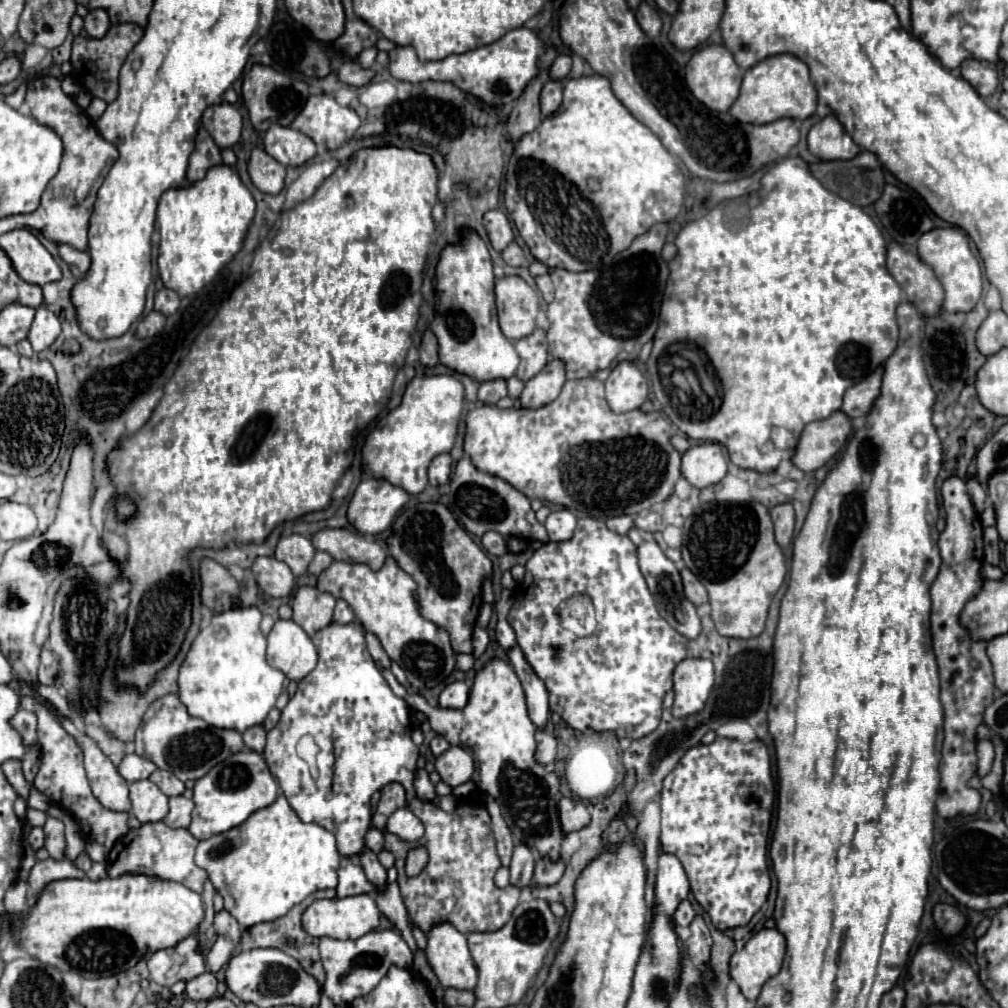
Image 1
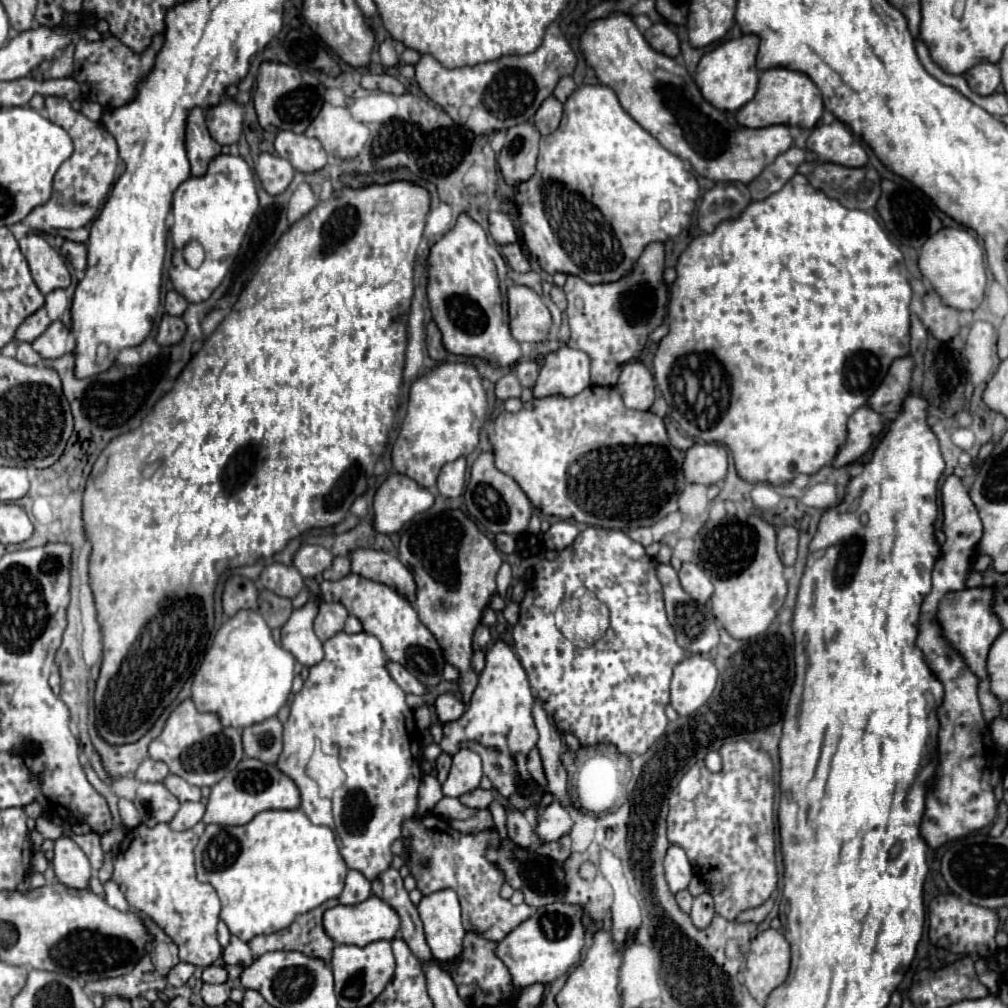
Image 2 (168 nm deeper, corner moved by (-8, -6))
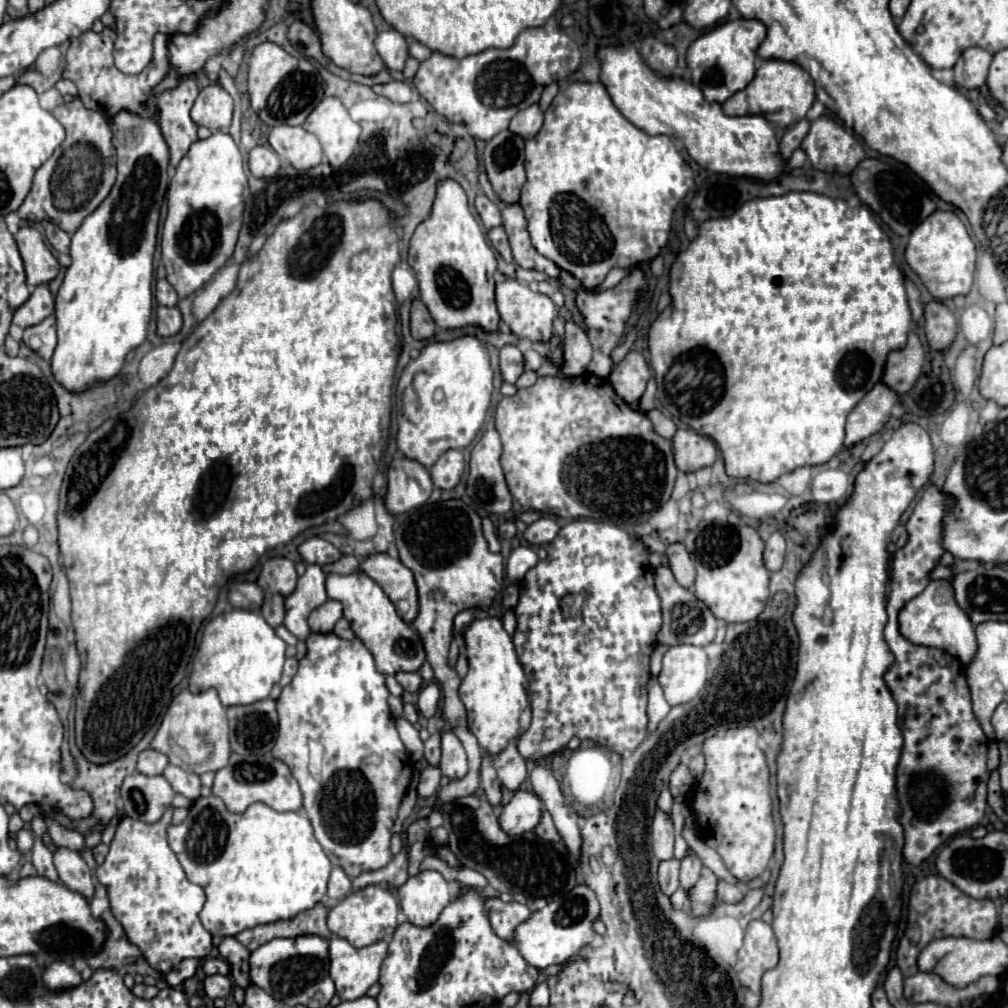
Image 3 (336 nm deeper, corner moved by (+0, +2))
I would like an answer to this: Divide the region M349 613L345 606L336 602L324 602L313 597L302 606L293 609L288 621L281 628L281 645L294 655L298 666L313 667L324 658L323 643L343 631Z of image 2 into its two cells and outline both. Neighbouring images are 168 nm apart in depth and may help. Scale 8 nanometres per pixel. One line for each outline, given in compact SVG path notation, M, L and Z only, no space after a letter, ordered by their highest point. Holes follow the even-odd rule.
M313 597L302 608L293 609L281 628L281 645L294 655L296 664L300 667L313 667L324 658L323 642L314 631L314 619L320 602L320 598Z
M321 601L318 614L314 619L314 631L318 639L324 643L338 632L343 631L348 616L348 610L344 605Z

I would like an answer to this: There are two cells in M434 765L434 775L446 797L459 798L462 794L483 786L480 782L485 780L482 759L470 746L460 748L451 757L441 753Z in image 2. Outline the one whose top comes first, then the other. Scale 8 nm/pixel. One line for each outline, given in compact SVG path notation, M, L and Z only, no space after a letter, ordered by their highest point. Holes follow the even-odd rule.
M470 746L460 748L451 758L448 777L441 784L444 796L459 798L462 794L483 786L480 782L480 780L485 780L482 759L479 754L470 749Z
M441 753L434 763L434 775L436 779L438 779L438 782L440 782L440 785L443 784L448 777L451 768L451 762L452 758L450 755Z

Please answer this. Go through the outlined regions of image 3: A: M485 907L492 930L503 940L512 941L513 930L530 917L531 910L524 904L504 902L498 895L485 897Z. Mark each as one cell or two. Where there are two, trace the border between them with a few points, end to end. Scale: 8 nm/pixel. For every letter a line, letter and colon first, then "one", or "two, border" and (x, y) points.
A: one

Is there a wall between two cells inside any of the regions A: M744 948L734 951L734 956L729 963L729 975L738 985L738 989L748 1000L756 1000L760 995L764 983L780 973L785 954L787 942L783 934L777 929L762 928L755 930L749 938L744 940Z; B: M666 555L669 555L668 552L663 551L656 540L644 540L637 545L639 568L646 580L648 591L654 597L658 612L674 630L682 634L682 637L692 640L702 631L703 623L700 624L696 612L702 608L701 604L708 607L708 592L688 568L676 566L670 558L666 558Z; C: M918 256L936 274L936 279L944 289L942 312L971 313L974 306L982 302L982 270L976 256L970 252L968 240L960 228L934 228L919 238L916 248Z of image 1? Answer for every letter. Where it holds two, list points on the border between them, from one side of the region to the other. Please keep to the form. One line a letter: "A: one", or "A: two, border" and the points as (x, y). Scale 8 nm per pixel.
A: one
B: two, border (680, 567), (678, 570), (683, 593), (698, 609)
C: one

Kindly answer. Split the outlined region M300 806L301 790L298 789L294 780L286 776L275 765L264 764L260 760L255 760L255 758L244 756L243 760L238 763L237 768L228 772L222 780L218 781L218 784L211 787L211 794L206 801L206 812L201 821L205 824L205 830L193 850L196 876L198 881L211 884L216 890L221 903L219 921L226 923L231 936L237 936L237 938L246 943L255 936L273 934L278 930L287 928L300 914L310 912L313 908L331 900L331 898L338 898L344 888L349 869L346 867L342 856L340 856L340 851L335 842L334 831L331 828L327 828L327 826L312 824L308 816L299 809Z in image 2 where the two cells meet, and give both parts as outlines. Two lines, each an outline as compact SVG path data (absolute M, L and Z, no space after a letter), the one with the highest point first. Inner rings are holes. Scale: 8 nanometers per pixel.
M243 757L237 768L228 772L211 787L206 801L206 812L201 822L205 825L220 824L242 826L265 810L295 810L301 806L301 790L273 764L264 764L255 758Z
M300 809L265 810L242 826L205 825L193 854L198 881L211 884L219 896L219 921L226 923L231 936L246 943L255 936L287 928L300 914L310 912L331 898L338 898L349 871L340 856L334 831L327 826L312 824Z

